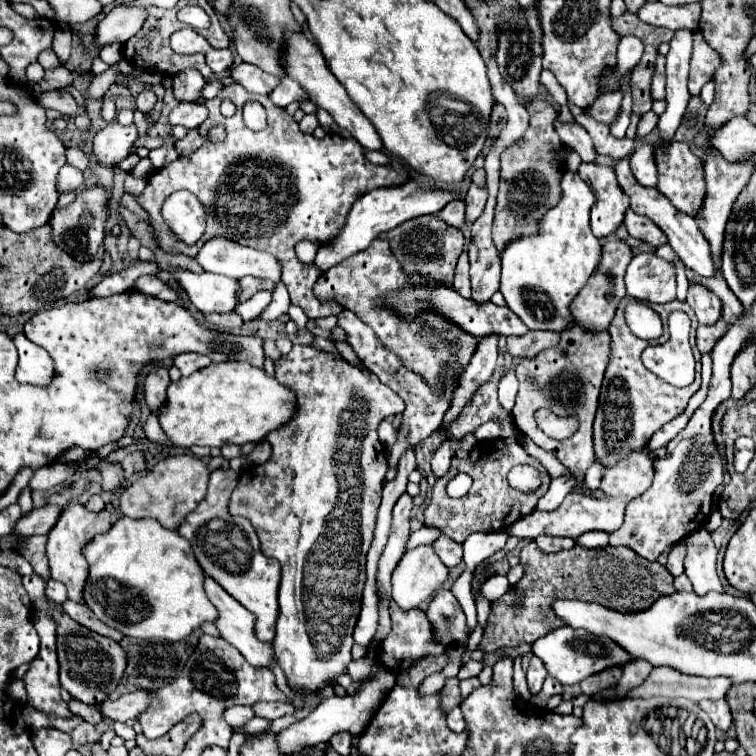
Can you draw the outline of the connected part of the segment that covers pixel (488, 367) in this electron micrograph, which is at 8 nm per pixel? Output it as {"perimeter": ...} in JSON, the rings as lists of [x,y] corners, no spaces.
{"perimeter":[[[486,335],[486,337],[478,339],[476,351],[474,351],[464,375],[462,375],[460,385],[454,391],[452,405],[450,405],[448,413],[444,415],[446,417],[444,423],[450,423],[452,419],[456,419],[456,415],[460,415],[460,411],[468,403],[476,385],[486,383],[492,377],[494,367],[496,367],[496,355],[498,355],[496,345],[498,345],[498,335]]]}

